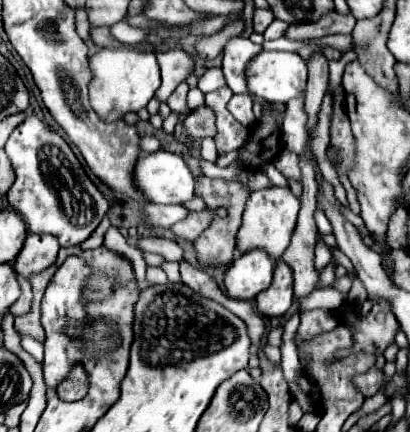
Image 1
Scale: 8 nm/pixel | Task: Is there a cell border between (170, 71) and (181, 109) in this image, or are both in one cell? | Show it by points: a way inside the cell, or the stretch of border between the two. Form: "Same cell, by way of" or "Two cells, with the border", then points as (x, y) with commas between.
Two cells, with the border (166, 103), (167, 99), (169, 99), (169, 97), (171, 96), (171, 93), (179, 86), (179, 83), (182, 83), (185, 80)

